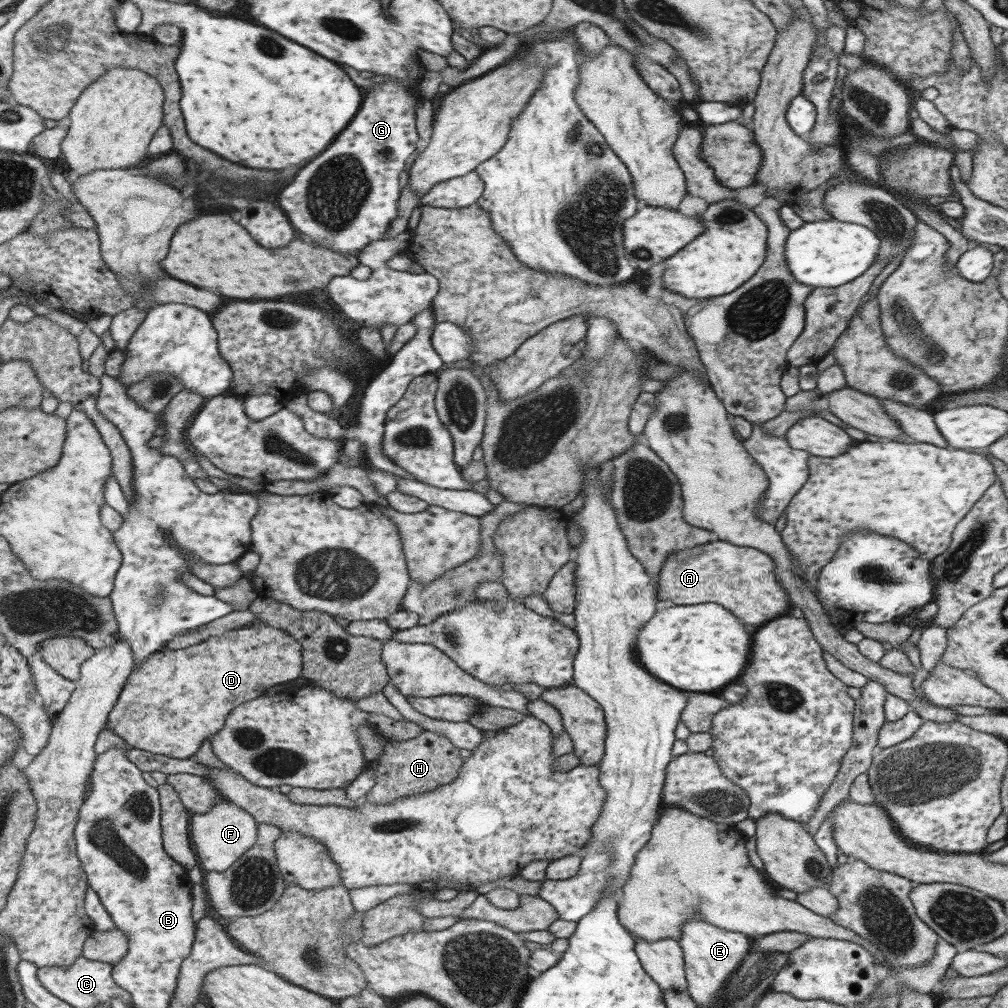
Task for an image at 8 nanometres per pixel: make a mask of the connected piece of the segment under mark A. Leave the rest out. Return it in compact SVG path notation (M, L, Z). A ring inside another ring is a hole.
M711 542L670 555L661 566L655 584L657 600L669 600L675 605L689 606L715 602L727 608L741 622L761 626L789 613L791 602L775 577L775 566L767 554L755 548L734 546L727 542Z

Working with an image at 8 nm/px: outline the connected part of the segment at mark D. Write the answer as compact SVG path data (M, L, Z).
M256 622L240 627L239 629L223 632L219 636L209 636L206 640L193 646L187 646L187 648L177 650L165 649L151 654L147 660L143 660L135 670L132 670L131 674L127 677L121 692L118 694L116 703L107 716L106 726L114 734L123 738L124 742L132 748L139 748L139 750L146 750L153 755L158 754L179 760L194 758L194 754L197 752L202 741L204 739L211 739L223 727L225 717L231 712L231 708L235 708L235 706L241 704L241 702L245 702L245 700L251 700L251 698L257 698L257 696L263 695L265 690L274 684L289 682L289 680L293 681L300 674L301 644L280 629L267 627Z

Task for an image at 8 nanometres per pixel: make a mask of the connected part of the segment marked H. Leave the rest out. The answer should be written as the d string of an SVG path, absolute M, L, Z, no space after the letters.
M422 730L417 736L407 740L385 738L381 754L375 760L363 765L364 768L371 768L375 776L375 783L365 790L365 795L369 802L387 804L387 802L395 802L395 798L423 794L441 784L453 782L463 762L459 749L439 733Z

